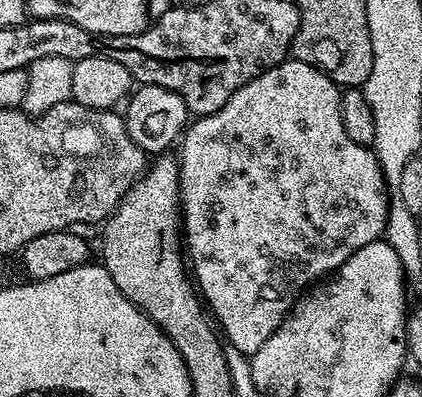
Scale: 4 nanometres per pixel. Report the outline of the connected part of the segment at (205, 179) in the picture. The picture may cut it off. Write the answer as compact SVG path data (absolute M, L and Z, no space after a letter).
M286 59L239 87L239 91L235 91L235 95L231 95L231 99L227 99L227 103L219 107L219 111L208 113L205 117L197 117L180 138L179 208L183 214L183 241L187 246L187 261L195 278L196 288L212 320L219 326L224 340L246 355L259 351L259 347L263 347L263 343L271 339L271 335L289 314L302 290L312 286L318 279L332 274L359 247L367 247L367 243L378 240L384 234L391 193L372 148L355 143L355 139L351 139L351 135L343 131L341 94L339 86L323 71L296 59Z

